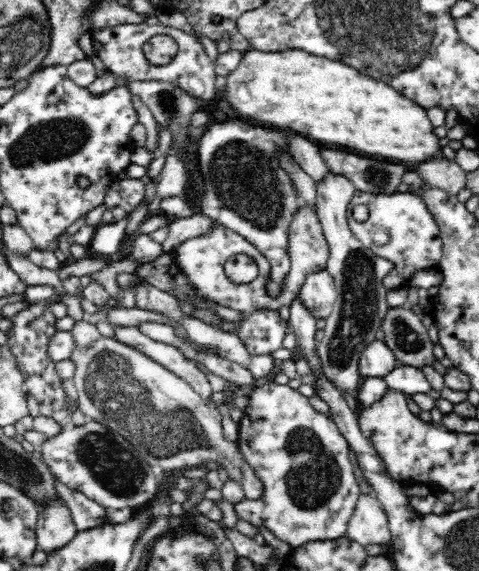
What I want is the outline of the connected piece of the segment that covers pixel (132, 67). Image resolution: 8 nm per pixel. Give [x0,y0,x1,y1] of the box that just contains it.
[90,22,217,101]

